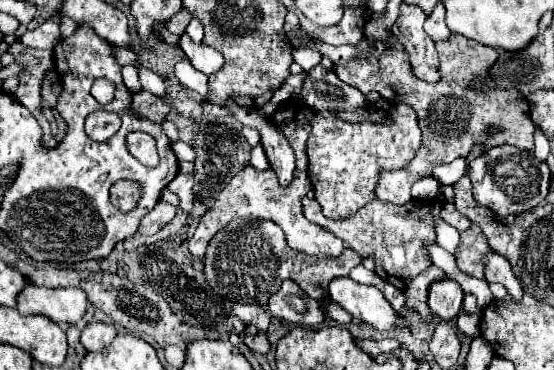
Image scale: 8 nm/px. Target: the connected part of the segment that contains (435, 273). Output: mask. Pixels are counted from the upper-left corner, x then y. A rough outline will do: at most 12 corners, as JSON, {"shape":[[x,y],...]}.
{"shape":[[437,267],[425,269],[407,287],[407,307],[429,317],[427,289],[445,273]]}

